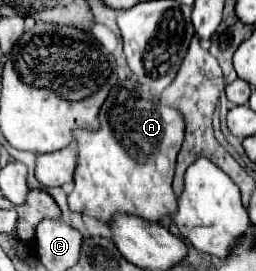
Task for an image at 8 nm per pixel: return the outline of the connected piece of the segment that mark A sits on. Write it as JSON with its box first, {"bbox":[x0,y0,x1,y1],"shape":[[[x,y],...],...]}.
{"bbox":[68,83,184,225],"shape":[[[116,83],[100,109],[98,131],[76,131],[78,167],[74,173],[74,191],[68,195],[70,209],[80,215],[90,215],[110,225],[116,213],[136,215],[146,221],[160,223],[176,211],[176,195],[172,191],[172,177],[176,155],[184,139],[184,121],[178,111],[160,105],[150,93],[144,93],[138,83]]]}

